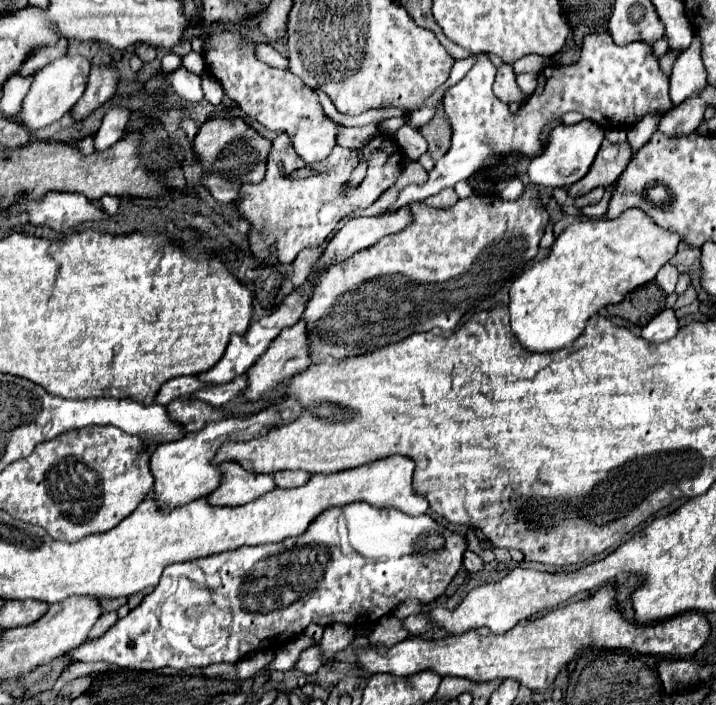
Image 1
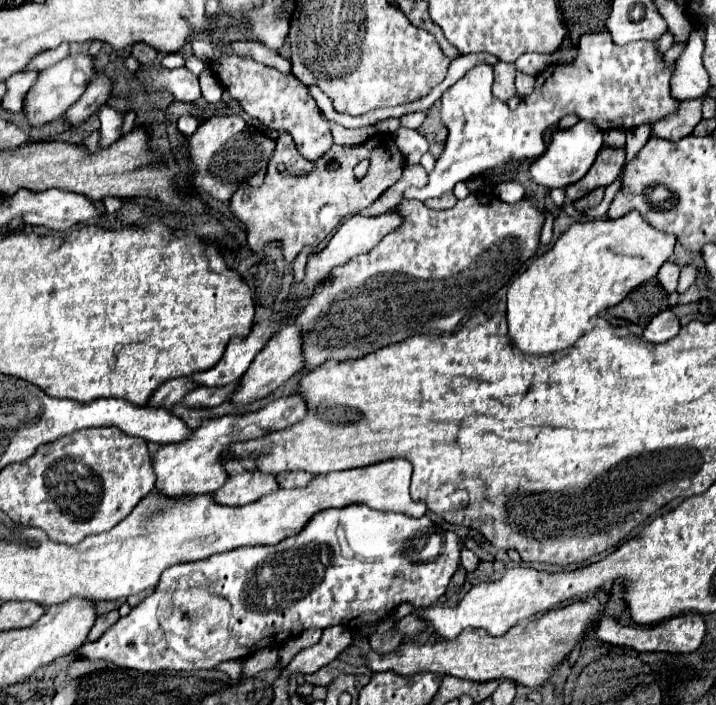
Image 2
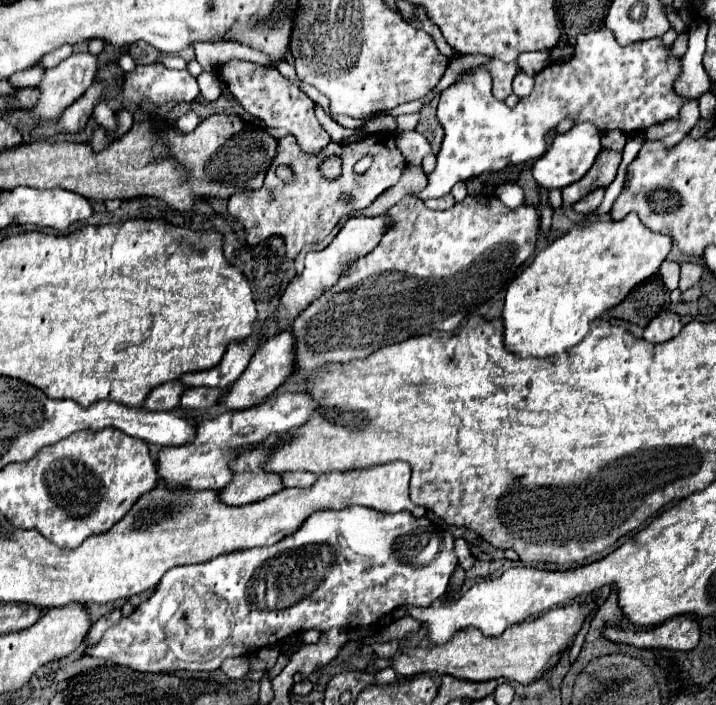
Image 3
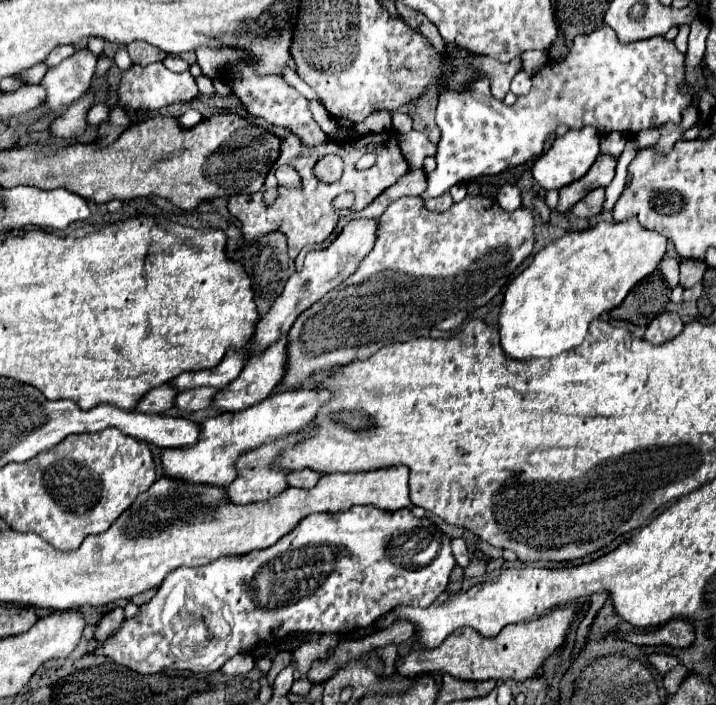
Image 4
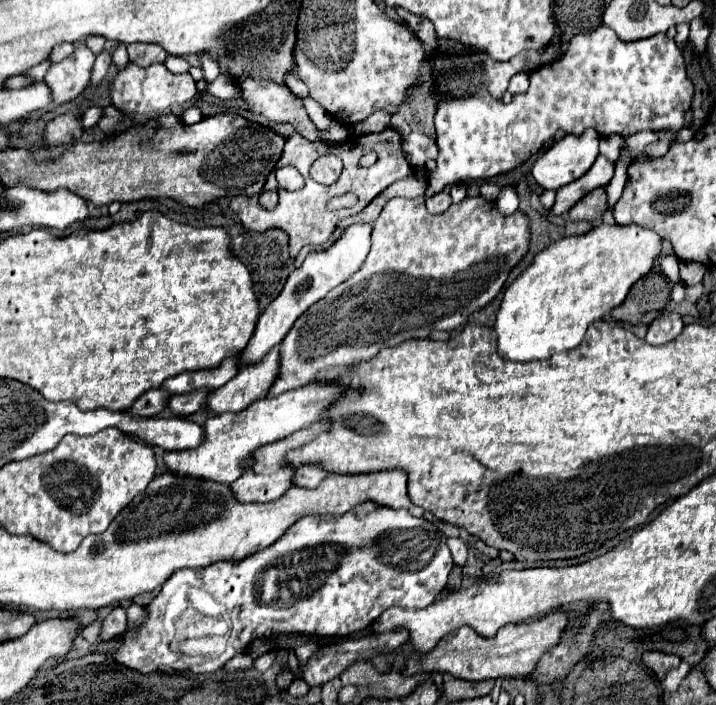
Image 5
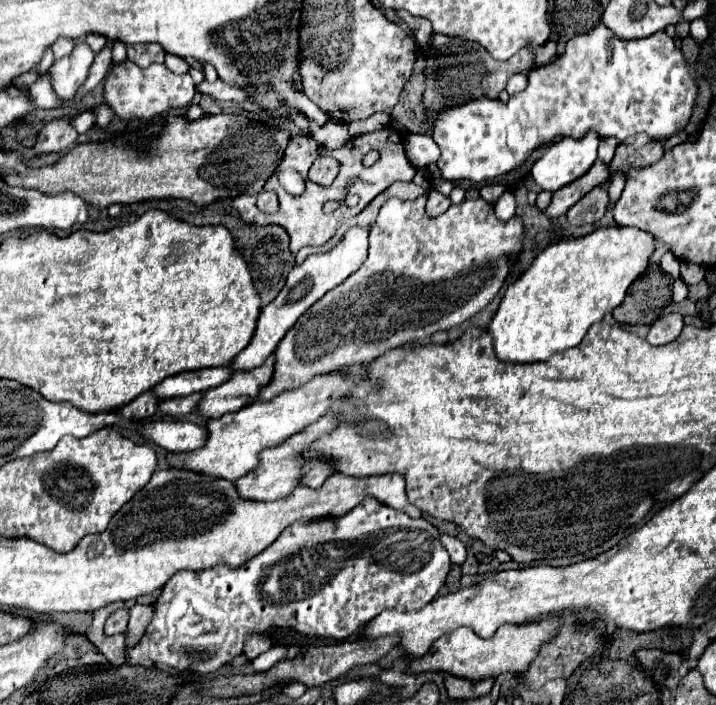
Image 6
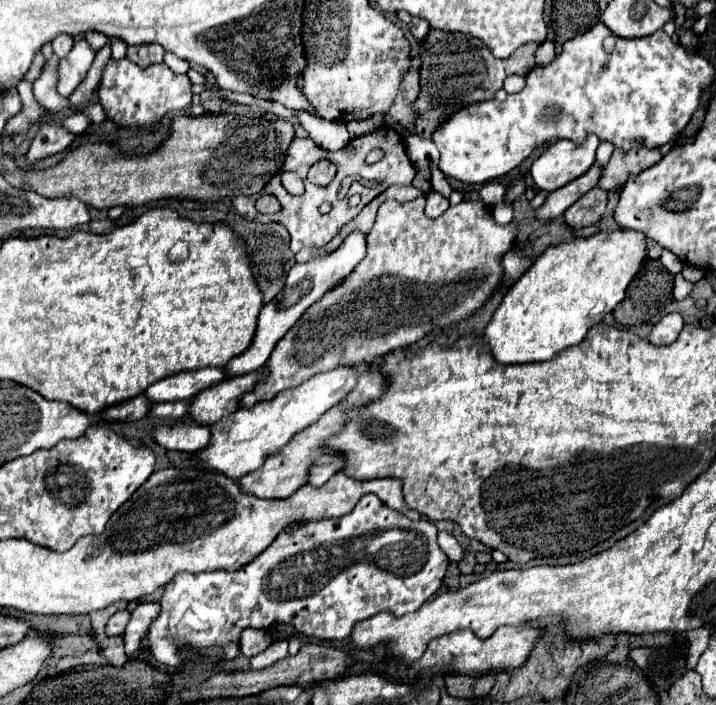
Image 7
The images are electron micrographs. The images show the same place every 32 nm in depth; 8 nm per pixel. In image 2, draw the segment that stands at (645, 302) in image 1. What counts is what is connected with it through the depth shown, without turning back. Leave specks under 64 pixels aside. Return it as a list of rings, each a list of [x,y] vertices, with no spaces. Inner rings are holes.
[[[650,280],[642,284],[640,288],[632,290],[618,306],[610,308],[610,316],[624,318],[628,322],[634,322],[638,326],[646,326],[658,312],[668,308],[668,294],[658,284],[658,280]]]

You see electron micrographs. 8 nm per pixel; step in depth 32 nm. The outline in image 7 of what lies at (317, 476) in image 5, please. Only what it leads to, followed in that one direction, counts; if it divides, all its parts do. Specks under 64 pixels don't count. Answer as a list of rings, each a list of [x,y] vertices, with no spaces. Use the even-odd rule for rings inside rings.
[[[324,454],[316,464],[312,464],[312,472],[308,474],[308,484],[310,486],[322,486],[328,478],[332,478],[336,472],[342,470],[344,458],[338,454]]]

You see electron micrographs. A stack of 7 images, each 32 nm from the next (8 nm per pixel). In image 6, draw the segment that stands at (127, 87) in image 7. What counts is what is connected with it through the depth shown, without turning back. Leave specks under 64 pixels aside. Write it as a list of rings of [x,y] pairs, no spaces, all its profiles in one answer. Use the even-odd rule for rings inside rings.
[[[134,62],[114,64],[112,74],[106,80],[104,88],[104,100],[114,110],[116,116],[126,120],[152,120],[154,116],[160,116],[172,108],[184,108],[192,102],[196,94],[196,84],[190,78],[190,74],[172,74],[164,64],[150,64],[148,68],[140,68]]]

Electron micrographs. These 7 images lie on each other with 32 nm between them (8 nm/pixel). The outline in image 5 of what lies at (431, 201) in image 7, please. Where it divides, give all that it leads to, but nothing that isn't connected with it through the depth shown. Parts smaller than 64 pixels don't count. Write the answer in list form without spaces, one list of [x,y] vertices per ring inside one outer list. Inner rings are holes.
[[[446,192],[426,198],[426,208],[430,214],[442,214],[442,212],[446,212],[446,208],[450,208],[450,204],[452,204],[452,198]]]

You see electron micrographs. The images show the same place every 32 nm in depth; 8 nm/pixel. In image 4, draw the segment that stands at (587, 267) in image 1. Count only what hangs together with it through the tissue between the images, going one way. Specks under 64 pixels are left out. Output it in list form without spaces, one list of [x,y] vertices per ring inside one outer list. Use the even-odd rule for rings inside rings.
[[[636,218],[624,222],[596,222],[586,230],[572,230],[562,238],[554,240],[546,248],[542,248],[532,264],[516,276],[504,294],[504,304],[500,310],[500,342],[504,352],[516,360],[528,358],[552,358],[566,350],[582,344],[588,326],[592,320],[600,318],[600,314],[622,304],[626,294],[646,276],[656,272],[668,248],[668,240],[642,224]]]

